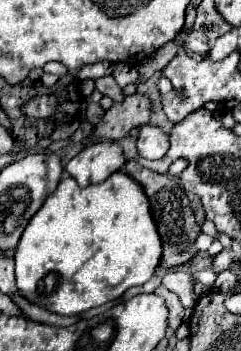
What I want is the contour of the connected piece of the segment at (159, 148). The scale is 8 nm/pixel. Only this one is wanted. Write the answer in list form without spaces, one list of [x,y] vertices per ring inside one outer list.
[[[141,125],[137,149],[145,159],[161,159],[169,151],[169,135],[159,125]]]

